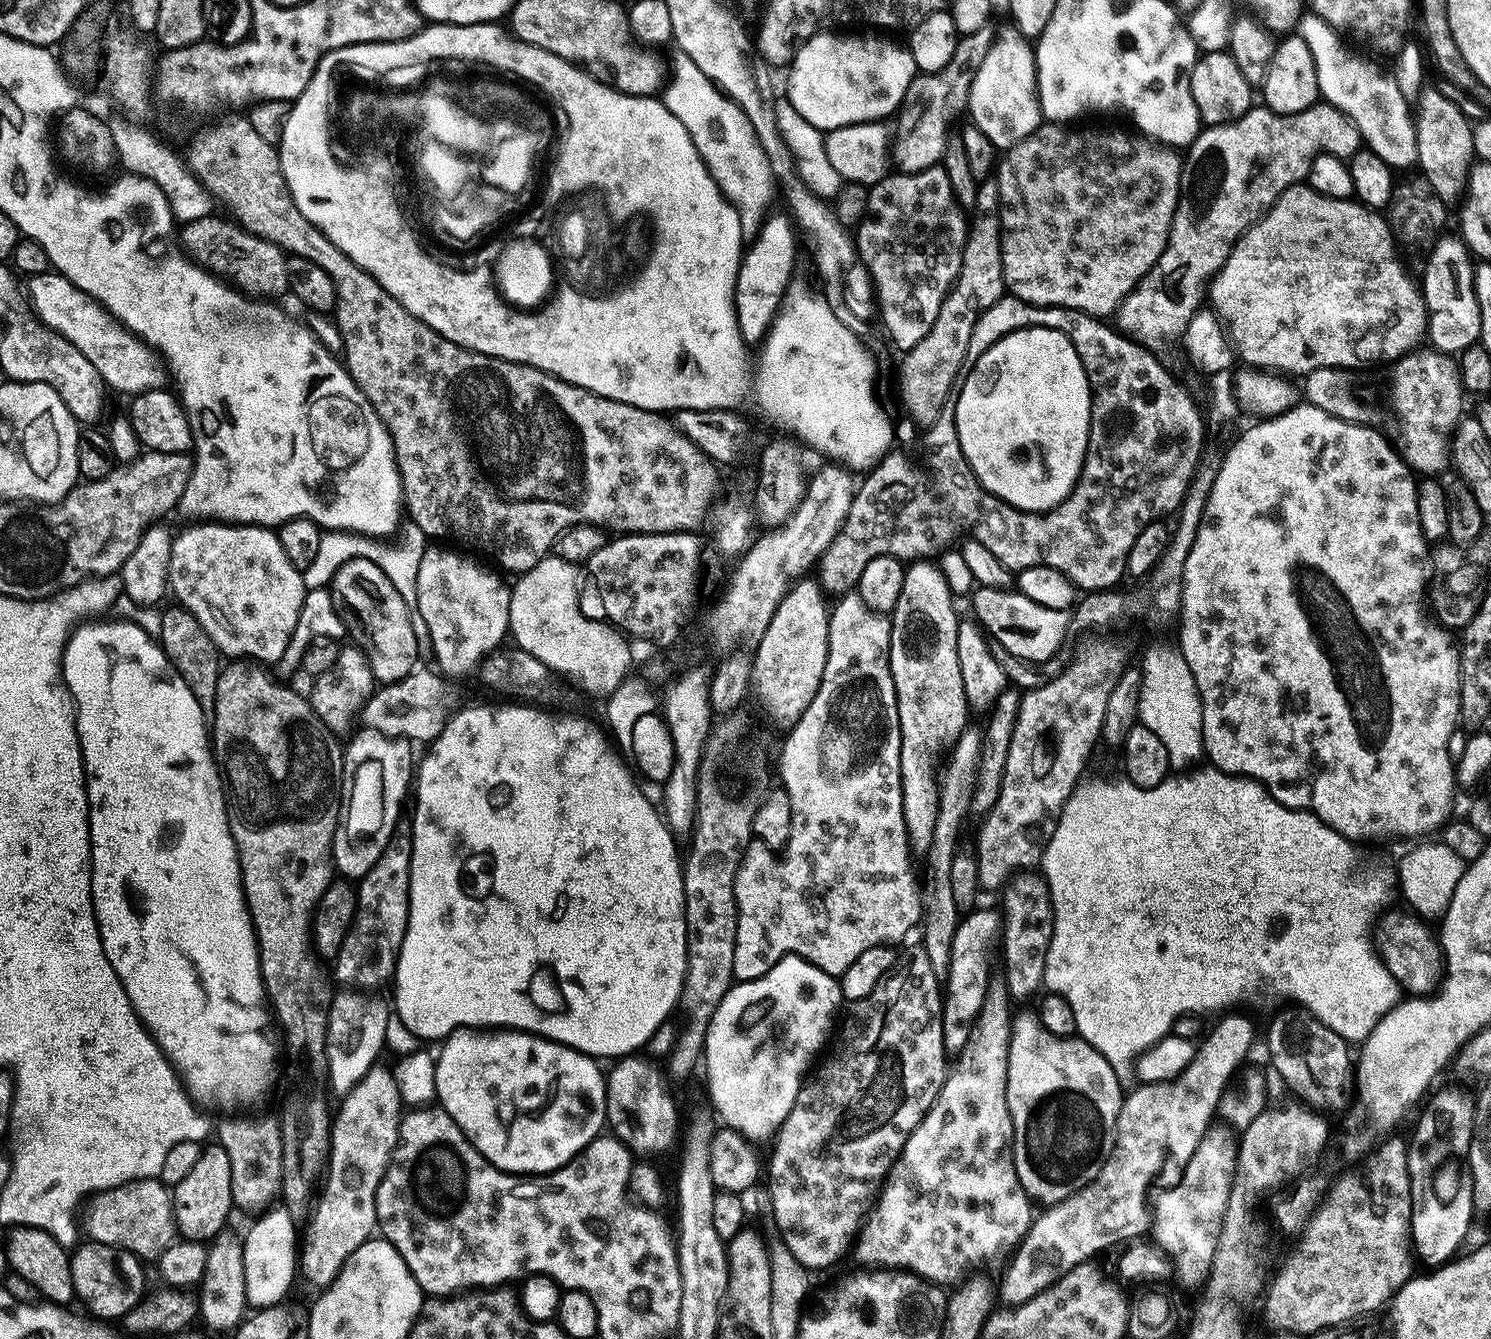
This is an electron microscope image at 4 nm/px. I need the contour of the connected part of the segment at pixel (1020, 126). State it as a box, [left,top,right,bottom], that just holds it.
[968,26,1042,150]

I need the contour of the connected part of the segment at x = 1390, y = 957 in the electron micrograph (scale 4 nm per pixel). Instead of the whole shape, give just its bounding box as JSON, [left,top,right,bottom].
[1378,915,1446,998]

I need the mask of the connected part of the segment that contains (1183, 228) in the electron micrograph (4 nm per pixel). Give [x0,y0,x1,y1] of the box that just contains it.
[1115,102,1361,354]

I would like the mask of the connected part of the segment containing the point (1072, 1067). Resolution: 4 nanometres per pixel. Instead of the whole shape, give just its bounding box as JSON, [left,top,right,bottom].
[1006,1011,1122,1206]

